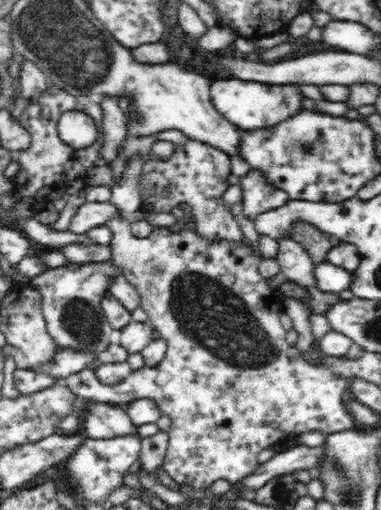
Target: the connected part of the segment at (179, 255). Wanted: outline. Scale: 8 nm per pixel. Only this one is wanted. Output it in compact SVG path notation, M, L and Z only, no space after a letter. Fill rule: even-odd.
M192 213L186 216L186 220L188 224L178 232L174 232L172 227L153 227L152 232L147 237L142 238L134 237L127 217L118 216L106 222L106 225L112 231L109 247L112 250L114 263L120 267L121 275L125 276L132 286L136 287L141 298L140 307L148 314L148 320L153 324L153 327L160 332L160 338L165 340L167 345L166 356L163 356L163 359L153 367L143 366L134 369L124 380L113 385L102 384L96 373L88 367L67 376L64 379L64 384L75 394L76 398L82 397L99 403L129 403L144 398L155 400L161 411L166 413L171 420L170 428L167 430L169 444L166 454L163 456L163 468L178 484L186 484L196 490L208 489L216 480L228 480L234 484L246 479L258 468L258 454L262 452L262 449L274 446L274 442L282 442L284 436L290 438L290 434L299 435L313 430L324 431L328 434L351 435L350 428L354 428L356 422L350 412L346 411L345 405L342 404L342 394L350 386L350 380L348 380L348 377L336 375L328 367L310 364L295 347L288 344L286 329L284 329L283 324L280 324L280 313L282 313L283 308L280 300L284 295L279 290L272 290L268 286L268 282L260 276L258 268L254 268L254 266L260 264L263 256L254 256L250 244L232 242L232 239L206 239L206 236L202 236L200 232L197 232L197 221L193 218Z

